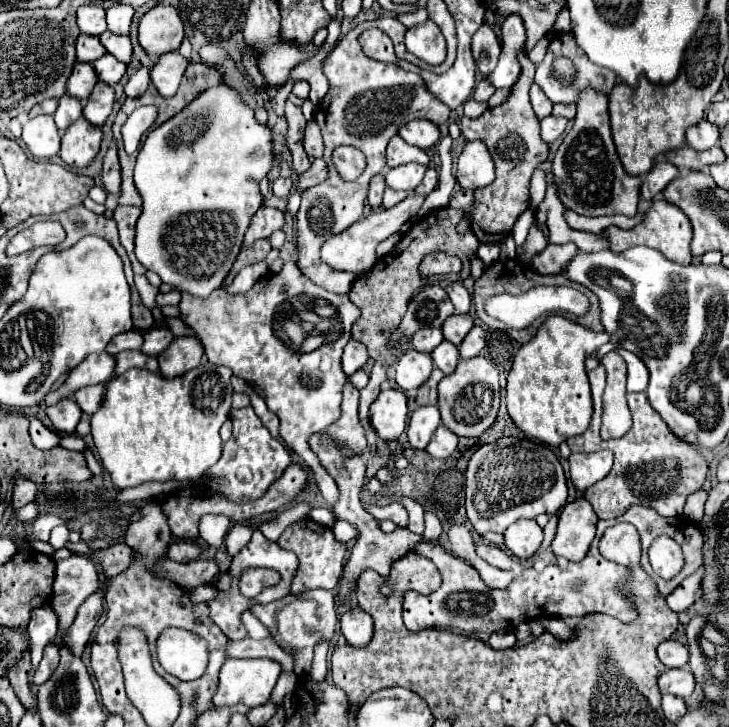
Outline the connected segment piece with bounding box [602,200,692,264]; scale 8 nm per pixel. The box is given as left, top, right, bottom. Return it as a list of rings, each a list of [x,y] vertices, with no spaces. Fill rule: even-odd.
[[[654,200],[652,206],[644,212],[644,218],[638,226],[634,226],[632,230],[622,230],[618,226],[608,226],[604,232],[606,240],[610,242],[610,250],[620,252],[632,246],[650,246],[658,252],[662,252],[666,258],[678,262],[678,264],[690,264],[692,254],[690,254],[690,240],[692,240],[692,226],[690,220],[686,218],[686,214],[682,214],[682,210],[678,210],[674,204],[668,204],[666,200]]]

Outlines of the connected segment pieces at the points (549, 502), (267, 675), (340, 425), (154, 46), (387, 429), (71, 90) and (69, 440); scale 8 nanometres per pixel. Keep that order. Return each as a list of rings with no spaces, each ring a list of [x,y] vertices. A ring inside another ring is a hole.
[[[504,436],[484,444],[472,454],[466,468],[466,516],[478,534],[504,532],[520,518],[556,514],[566,504],[566,496],[562,464],[550,448],[528,438]]]
[[[228,658],[220,670],[220,686],[218,686],[218,692],[214,694],[216,708],[236,706],[240,702],[246,704],[248,708],[256,708],[260,704],[266,704],[270,700],[272,688],[278,682],[280,672],[282,672],[282,666],[270,658],[246,658],[246,660]]]
[[[346,380],[344,384],[344,398],[342,398],[342,416],[326,430],[336,444],[342,446],[342,454],[354,456],[354,454],[364,454],[366,450],[366,438],[364,438],[364,428],[360,426],[358,420],[358,398],[360,390]]]
[[[156,4],[140,18],[138,40],[146,54],[162,56],[180,48],[184,38],[184,24],[174,6]]]
[[[382,390],[370,406],[370,422],[376,434],[390,442],[396,440],[406,428],[406,396],[402,390]]]
[[[76,62],[74,64],[74,72],[68,78],[66,92],[70,96],[78,98],[80,102],[86,102],[96,82],[98,82],[98,78],[96,78],[94,66],[92,64],[84,64],[84,62]]]
[[[62,436],[60,442],[64,448],[68,450],[76,450],[76,452],[86,452],[86,442],[80,436]]]

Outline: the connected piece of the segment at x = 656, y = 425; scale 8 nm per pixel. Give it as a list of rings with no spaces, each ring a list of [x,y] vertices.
[[[602,366],[596,370],[588,372],[590,378],[590,388],[592,388],[592,400],[594,400],[594,414],[592,422],[586,430],[586,434],[568,438],[568,446],[573,453],[591,452],[591,444],[598,444],[600,448],[608,448],[614,452],[614,466],[610,474],[590,486],[584,492],[584,498],[592,504],[596,516],[600,520],[610,520],[622,516],[630,506],[640,504],[640,506],[650,506],[656,510],[662,518],[674,518],[682,516],[686,496],[692,494],[694,490],[702,488],[708,472],[706,458],[694,450],[692,444],[686,444],[680,440],[660,418],[660,414],[650,406],[648,398],[644,392],[632,392],[628,394],[628,406],[632,412],[632,428],[616,440],[602,440],[598,430],[600,430],[600,414],[602,414],[602,390],[606,382],[606,372]]]

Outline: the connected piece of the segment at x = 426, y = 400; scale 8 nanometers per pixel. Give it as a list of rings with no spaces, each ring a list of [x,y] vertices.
[[[434,368],[432,376],[428,378],[428,382],[426,382],[426,384],[422,384],[422,386],[418,388],[418,396],[416,396],[416,404],[418,404],[418,406],[436,404],[436,386],[438,386],[438,382],[440,382],[442,378],[444,378],[442,370]]]

